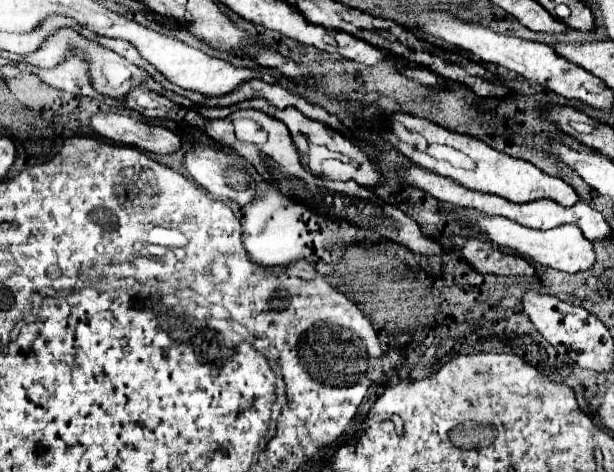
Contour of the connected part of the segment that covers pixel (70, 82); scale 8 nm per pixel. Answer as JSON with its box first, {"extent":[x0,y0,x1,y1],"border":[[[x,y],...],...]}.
{"extent":[23,56,91,96],"border":[[[77,56],[67,58],[57,68],[51,68],[51,70],[41,70],[41,68],[33,68],[33,66],[27,66],[27,64],[23,64],[23,68],[31,70],[31,72],[39,70],[39,78],[53,88],[65,90],[69,94],[89,96],[91,82],[89,82],[89,76],[87,76],[87,62],[77,58]]]}

